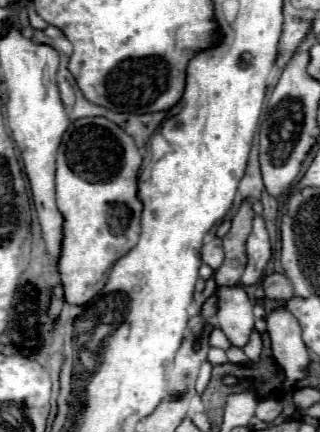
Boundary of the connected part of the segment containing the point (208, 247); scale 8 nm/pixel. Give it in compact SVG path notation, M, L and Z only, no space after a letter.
M212 237L210 241L204 243L202 247L202 261L206 265L210 265L212 269L218 269L224 261L224 251L222 251L222 239L220 237Z

